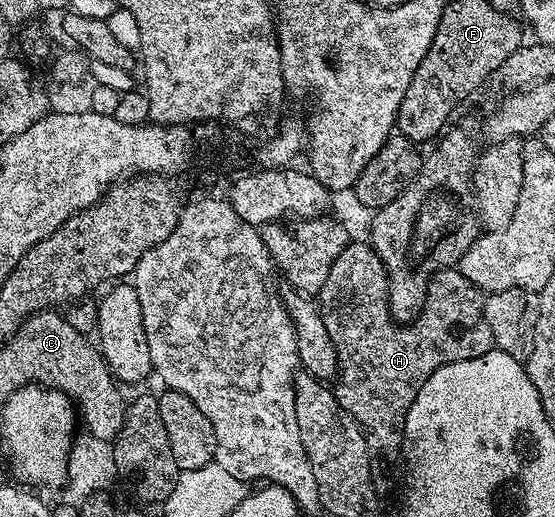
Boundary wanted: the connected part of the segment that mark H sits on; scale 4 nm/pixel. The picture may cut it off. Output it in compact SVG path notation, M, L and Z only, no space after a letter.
M351 240L333 261L329 276L319 289L317 303L339 361L339 383L335 382L333 386L335 399L363 429L370 453L376 459L391 458L394 454L396 457L400 453L407 413L417 392L423 387L423 381L430 374L450 362L485 356L485 352L493 349L495 341L493 332L489 332L489 324L485 324L484 301L484 291L478 290L472 282L465 280L458 268L438 270L427 284L427 295L419 317L410 324L396 324L387 308L387 269L370 245L366 241Z

